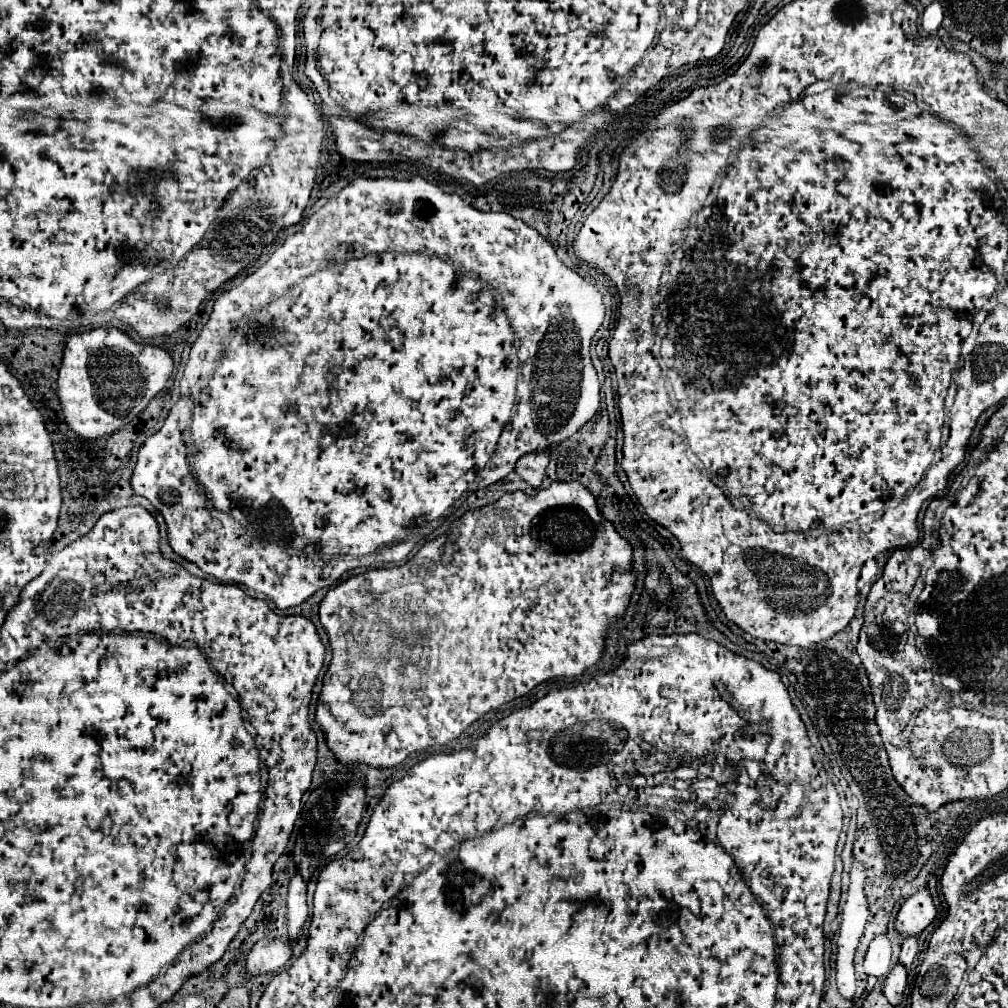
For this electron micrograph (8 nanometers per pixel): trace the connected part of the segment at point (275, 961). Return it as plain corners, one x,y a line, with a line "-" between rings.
261,938
247,958
247,970
255,976
261,972
275,972
283,968
291,958
289,942
277,938

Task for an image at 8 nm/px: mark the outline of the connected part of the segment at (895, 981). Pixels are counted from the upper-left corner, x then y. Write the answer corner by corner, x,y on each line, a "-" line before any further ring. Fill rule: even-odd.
899,962
895,964
895,968
889,972
887,980
885,980
885,986
883,986
883,994
885,998
897,1006
901,1000
903,1000
903,990
907,986
907,968

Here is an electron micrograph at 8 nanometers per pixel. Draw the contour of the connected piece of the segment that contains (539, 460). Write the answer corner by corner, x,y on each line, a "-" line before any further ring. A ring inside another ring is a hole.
549,448
543,452
535,452
535,454
525,454
521,460
517,460
515,464
515,472
527,480
531,486
541,486
541,480
545,476
545,468
549,464

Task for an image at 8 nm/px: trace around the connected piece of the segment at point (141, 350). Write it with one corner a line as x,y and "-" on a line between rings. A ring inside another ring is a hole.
93,328
69,336
59,368
59,398
69,428
83,438
101,438
133,420
173,376
175,362
161,346
133,340
121,328

